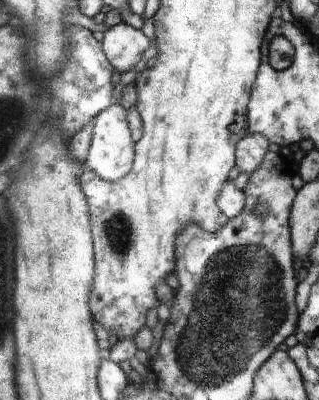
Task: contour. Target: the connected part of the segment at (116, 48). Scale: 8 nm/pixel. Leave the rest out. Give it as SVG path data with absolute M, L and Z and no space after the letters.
M120 23L104 32L104 54L117 72L131 71L135 60L147 50L150 40L147 36L129 24Z

